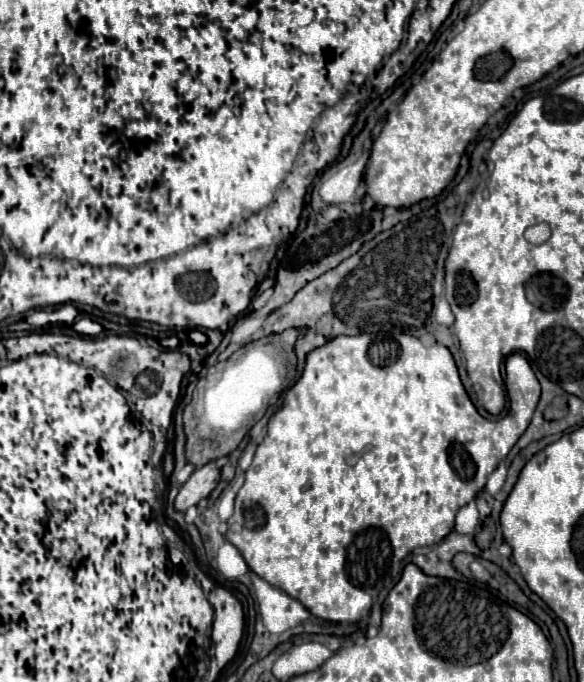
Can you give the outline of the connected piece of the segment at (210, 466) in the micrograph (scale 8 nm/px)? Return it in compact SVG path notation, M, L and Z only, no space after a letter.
M208 462L200 468L196 468L176 496L176 502L174 502L176 510L184 512L186 508L198 504L204 496L208 496L216 488L218 480L220 480L220 470L216 468L214 462Z

